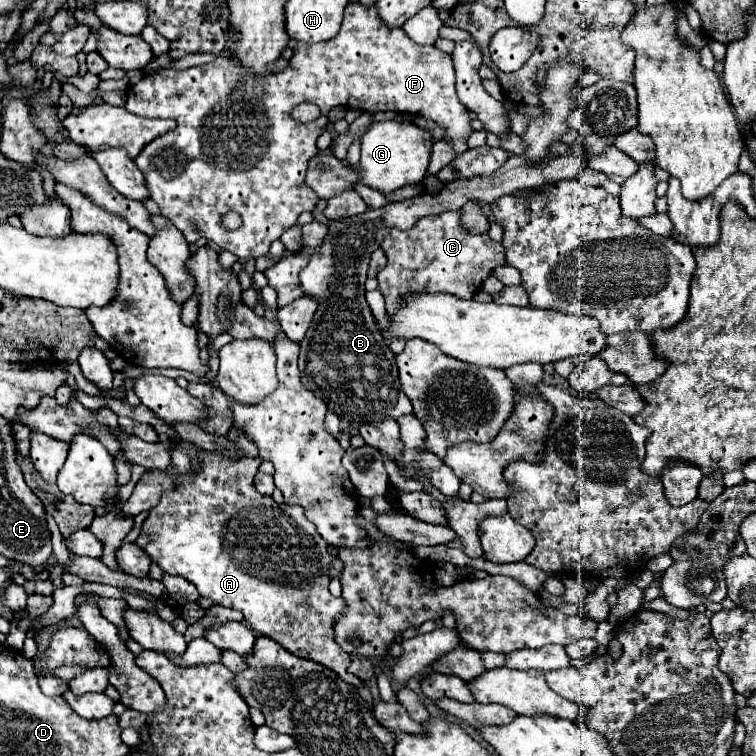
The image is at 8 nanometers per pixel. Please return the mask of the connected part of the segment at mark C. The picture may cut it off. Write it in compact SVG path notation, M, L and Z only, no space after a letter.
M443 211L439 215L433 215L431 221L417 221L411 229L401 231L397 227L391 229L391 233L383 239L381 249L387 255L387 265L379 271L379 291L385 297L387 315L393 317L399 311L399 305L403 305L403 299L411 293L449 293L461 299L473 299L473 295L479 291L481 283L493 273L495 267L505 265L505 249L501 243L493 241L487 233L469 233L461 225L463 211Z

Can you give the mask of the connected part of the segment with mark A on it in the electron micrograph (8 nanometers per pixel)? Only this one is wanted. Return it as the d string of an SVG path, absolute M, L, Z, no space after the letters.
M179 441L179 443L175 445L173 455L171 455L171 465L165 469L165 473L167 473L169 477L175 479L175 485L173 485L171 489L167 489L167 491L161 495L159 505L153 507L153 509L149 511L149 517L145 519L145 523L143 523L143 527L141 527L141 535L137 537L135 543L137 543L137 545L139 545L139 547L141 547L163 571L165 571L165 573L169 573L169 575L179 575L179 577L191 581L191 583L197 587L197 591L199 591L201 597L211 599L215 605L223 605L223 607L231 607L231 609L241 611L241 613L245 615L247 627L251 627L251 629L255 631L255 635L271 637L271 639L277 641L281 647L285 647L289 653L293 653L293 655L297 655L297 657L313 659L313 661L317 661L317 663L329 667L331 671L335 671L343 681L347 681L347 683L351 683L351 685L359 685L361 681L359 681L357 677L353 677L353 675L347 671L347 669L349 669L349 663L351 663L349 653L345 653L345 651L337 645L337 641L335 641L335 637L333 637L335 617L341 615L341 613L345 613L347 605L345 605L345 599L333 597L333 595L329 593L329 581L331 581L329 571L331 571L331 563L333 563L333 555L329 553L329 543L327 543L325 539L321 539L321 535L317 533L315 525L305 517L305 513L303 513L303 509L301 509L299 505L285 505L285 503L279 505L279 503L273 501L273 497L265 497L265 495L257 493L257 489L253 489L253 477L255 477L255 473L257 473L259 463L261 463L259 457L257 457L257 459L249 459L249 457L229 459L229 457L225 457L225 455L221 455L221 453L205 451L203 447L195 445L195 449L197 449L197 461L199 461L199 463L197 463L197 471L195 471L195 469L193 469L193 463L191 463L191 457L189 457L189 453L187 453L187 447L191 447L191 445L193 445L193 443L189 443L189 441Z

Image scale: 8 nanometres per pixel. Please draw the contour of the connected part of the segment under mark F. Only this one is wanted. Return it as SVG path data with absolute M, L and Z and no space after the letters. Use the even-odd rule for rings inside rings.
M359 3L347 5L337 37L313 45L297 43L287 69L281 73L253 77L253 73L245 71L233 57L219 55L211 63L199 67L183 71L161 69L145 75L129 89L125 109L141 117L161 117L177 123L175 131L153 139L135 159L145 177L151 199L159 205L159 211L185 235L187 243L195 243L195 229L191 229L191 221L195 221L201 237L215 241L223 251L231 251L243 261L265 255L269 245L277 241L283 231L293 227L303 211L315 209L319 197L305 185L305 171L309 159L317 155L315 141L323 133L327 113L335 105L349 109L355 107L369 113L411 113L431 119L445 129L443 141L455 149L455 157L465 153L465 131L473 133L469 109L457 101L451 55L439 51L437 47L413 43L403 29L389 31L389 27L381 23L375 7L367 9ZM303 101L315 103L321 109L321 117L311 123L295 121L291 111ZM227 211L237 211L241 215L243 223L239 229L227 231L221 227L221 215Z

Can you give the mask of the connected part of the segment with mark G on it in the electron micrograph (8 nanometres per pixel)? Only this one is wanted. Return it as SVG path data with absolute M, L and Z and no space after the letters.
M379 121L369 125L361 137L361 161L355 167L359 181L383 195L391 195L405 185L417 185L423 181L431 157L431 135L413 123Z

